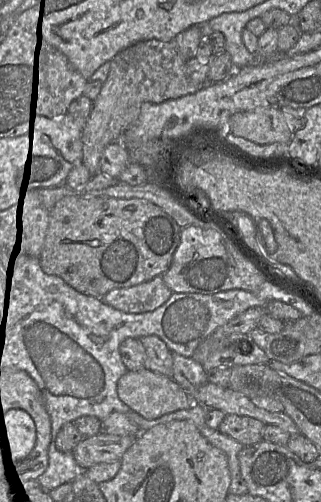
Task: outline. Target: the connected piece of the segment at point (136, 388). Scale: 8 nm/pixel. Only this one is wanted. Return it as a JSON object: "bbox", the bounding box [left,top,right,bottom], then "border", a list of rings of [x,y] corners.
{"bbox":[117,367,195,420],"border":[[[146,367],[137,371],[127,371],[119,379],[117,391],[123,403],[147,420],[155,420],[178,410],[189,409],[195,403],[172,377],[153,372]]]}

